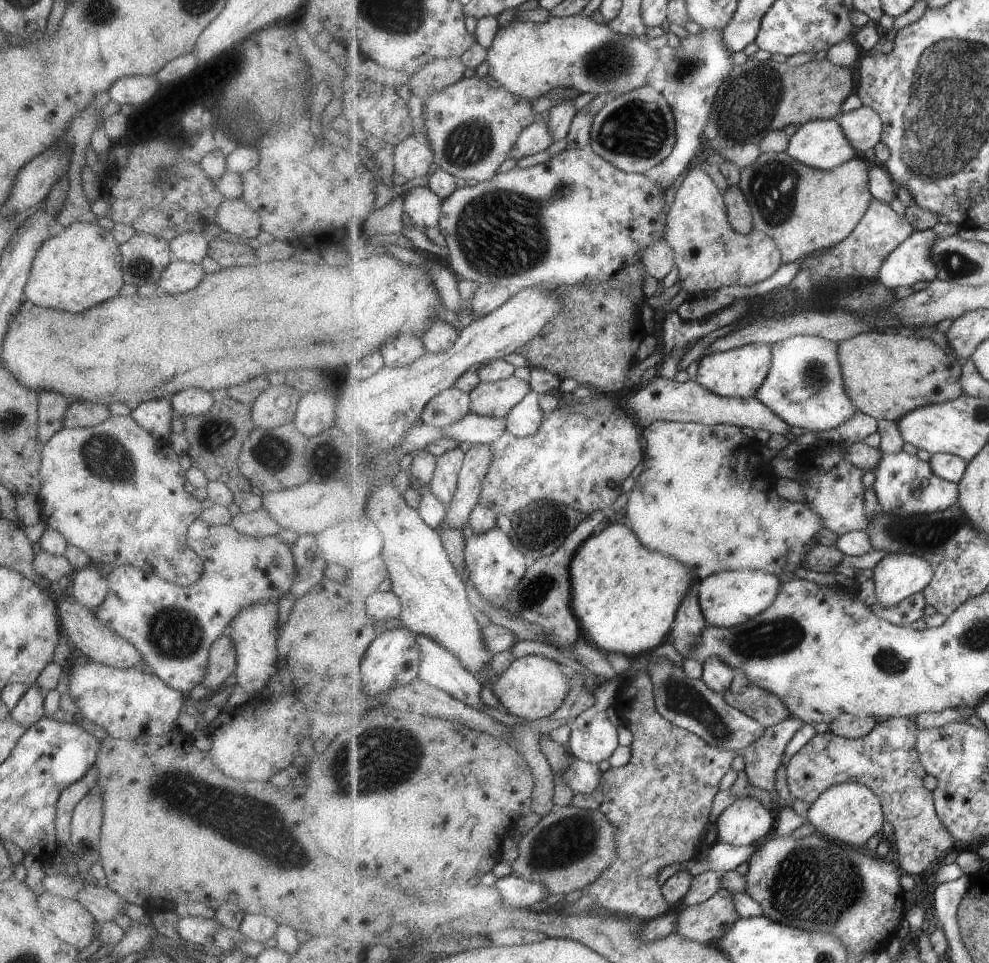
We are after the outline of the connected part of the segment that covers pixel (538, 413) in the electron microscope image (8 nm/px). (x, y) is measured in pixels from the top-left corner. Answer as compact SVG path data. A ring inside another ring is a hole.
M537 390L530 394L507 416L507 430L517 437L536 436L544 426L545 411L542 409L542 395Z

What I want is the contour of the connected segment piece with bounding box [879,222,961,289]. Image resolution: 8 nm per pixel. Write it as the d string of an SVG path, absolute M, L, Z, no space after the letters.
M938 222L935 227L923 231L916 231L902 246L899 246L886 260L881 275L879 276L882 284L891 289L898 287L912 287L918 282L925 280L933 283L939 278L939 270L933 259L933 248L936 241L954 236L961 227L955 224Z

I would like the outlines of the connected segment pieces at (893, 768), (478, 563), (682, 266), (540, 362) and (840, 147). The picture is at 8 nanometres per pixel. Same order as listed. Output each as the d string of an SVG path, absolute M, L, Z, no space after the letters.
M904 717L880 720L870 734L859 739L841 737L832 730L818 733L790 760L788 786L792 799L800 799L812 805L833 786L842 783L862 783L869 786L882 799L886 818L896 830L898 860L902 860L902 866L910 874L922 874L922 872L926 872L930 868L930 864L934 864L938 858L942 858L942 854L948 852L956 844L957 838L946 826L938 812L935 791L929 790L924 786L924 778L929 772L918 748L920 736L921 730L918 728L916 721L912 718Z
M468 523L464 534L467 541L465 574L469 577L469 582L487 600L508 608L510 606L509 598L513 594L513 590L521 584L529 572L532 561L514 544L510 533L499 526L480 534Z
M694 169L686 175L678 188L676 199L669 216L669 232L666 240L676 249L677 266L681 270L683 288L692 297L701 292L713 292L724 286L754 286L764 280L772 280L772 276L782 268L783 252L777 240L765 232L754 230L744 234L733 228L729 219L729 206L724 191L714 178L701 169Z
M643 260L621 270L610 281L600 285L566 286L565 305L562 312L553 318L536 338L525 344L518 352L530 359L531 368L546 369L557 374L560 380L575 379L579 386L587 386L596 391L621 392L630 386L630 370L638 363L638 350L649 335L644 322L640 323L642 304L648 300L644 284L646 284L647 266Z
M818 119L799 127L788 153L822 170L835 169L858 155L853 140L836 119Z

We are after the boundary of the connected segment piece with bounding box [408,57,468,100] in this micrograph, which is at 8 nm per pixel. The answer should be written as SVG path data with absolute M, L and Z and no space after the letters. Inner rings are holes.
M463 57L436 59L413 75L408 85L413 93L426 100L462 80L467 67Z

